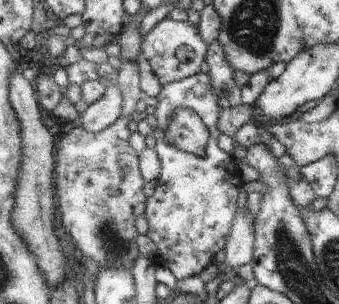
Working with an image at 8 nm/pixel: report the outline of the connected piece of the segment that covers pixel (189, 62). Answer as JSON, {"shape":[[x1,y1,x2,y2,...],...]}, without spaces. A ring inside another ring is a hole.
{"shape":[[163,18,147,34,141,43,142,54,150,63,152,72,162,87,172,82,183,80,201,72,201,64,208,59,208,44,201,36,201,30,188,21,175,21]]}

